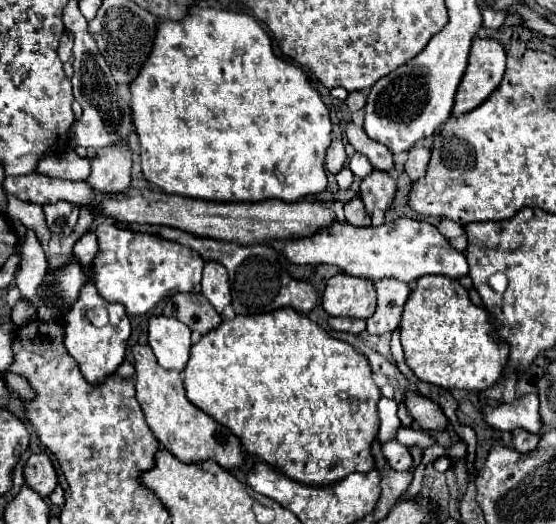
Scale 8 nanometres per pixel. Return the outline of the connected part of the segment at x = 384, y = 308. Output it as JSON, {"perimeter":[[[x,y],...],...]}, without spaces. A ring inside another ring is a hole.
{"perimeter":[[[382,278],[374,282],[374,290],[378,296],[378,306],[374,316],[366,322],[368,334],[386,334],[394,332],[402,318],[402,308],[412,292],[410,284],[398,282],[396,278]]]}

